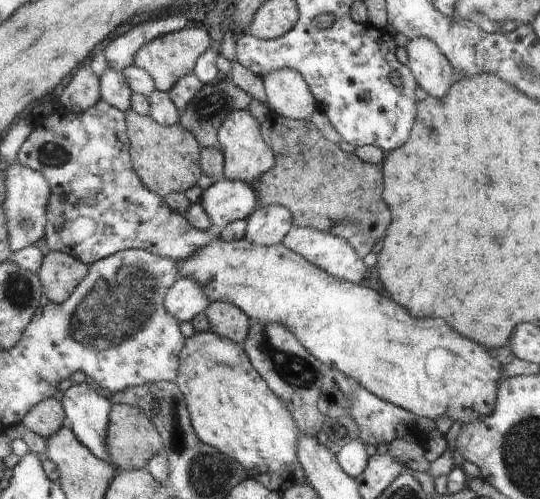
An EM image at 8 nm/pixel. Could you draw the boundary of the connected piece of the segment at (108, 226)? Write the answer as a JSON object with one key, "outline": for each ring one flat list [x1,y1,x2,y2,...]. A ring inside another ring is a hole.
{"outline":[[105,99,99,101,99,104,94,106,93,109,86,110,82,113,76,113,75,111,65,108,64,110,59,110,57,114,53,114,49,118,41,118,41,122,39,122,35,127,29,140,27,140,27,142,22,146,19,161,21,161,25,166,36,168,43,172,43,174,46,174,46,177,49,179,49,182,53,187,54,193,50,200,49,224,46,234,48,245,53,251,61,251,75,255,88,265,92,265,100,260,109,258,118,252,131,249,148,250,149,252,160,254,164,257,171,257,181,262,182,258,191,256,191,254,194,253,194,250,206,247,207,244,210,244,210,242,218,236,218,231,215,231,214,229,207,231,196,229,184,215,173,210,171,206,167,205,166,199,162,195,152,191,150,187,143,182,143,179,139,176,139,173,134,167,132,140,130,139,130,129,126,113,115,108,115,106,111,106,111,103,107,102]]}

